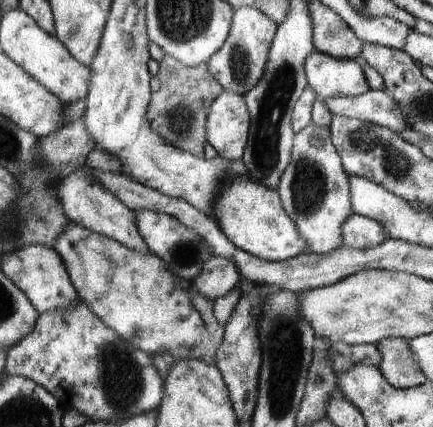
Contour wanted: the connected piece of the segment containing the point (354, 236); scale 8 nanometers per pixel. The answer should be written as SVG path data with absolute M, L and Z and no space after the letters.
M355 213L342 226L342 241L352 249L370 249L385 242L386 238L387 234L378 222Z

